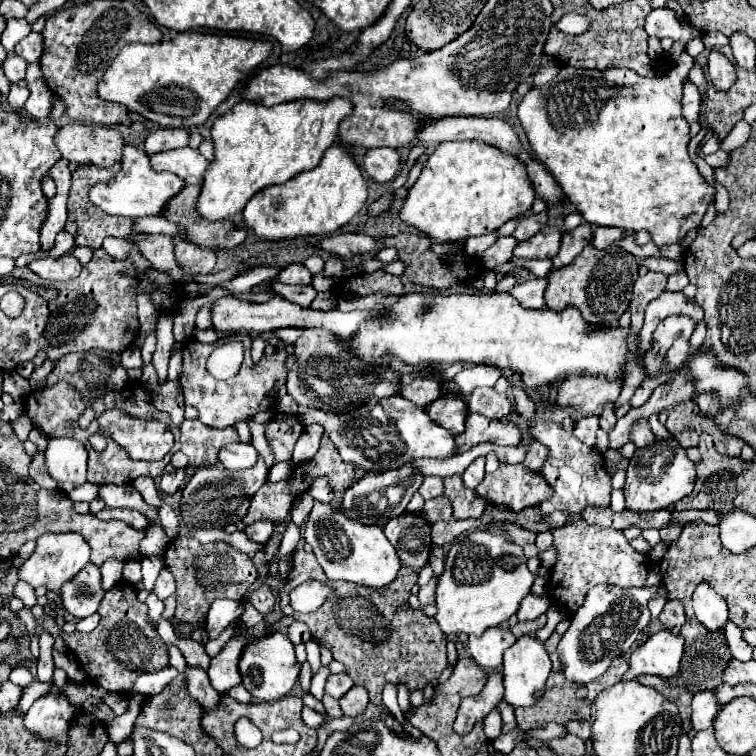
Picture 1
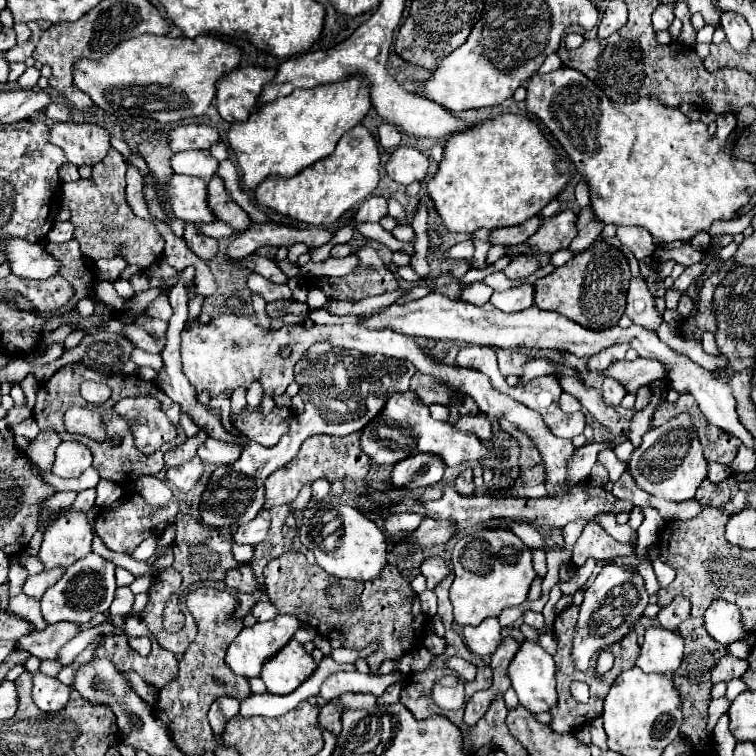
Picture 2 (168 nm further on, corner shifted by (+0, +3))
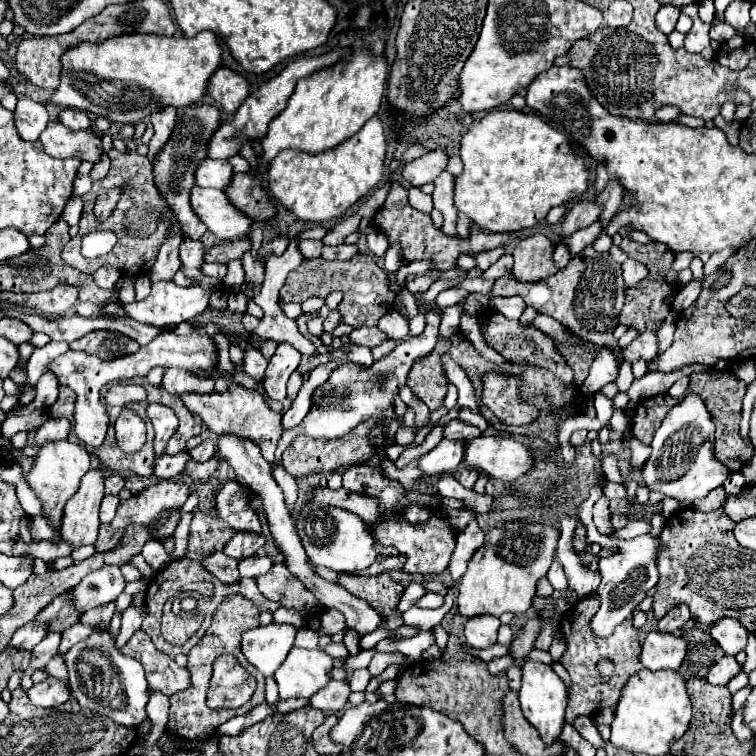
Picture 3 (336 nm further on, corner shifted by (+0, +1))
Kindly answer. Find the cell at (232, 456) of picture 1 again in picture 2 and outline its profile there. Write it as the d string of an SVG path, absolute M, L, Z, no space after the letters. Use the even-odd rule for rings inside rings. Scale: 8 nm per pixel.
M213 437L205 439L205 443L199 447L197 455L203 463L211 465L231 465L241 457L241 449L235 449L229 441L215 441Z

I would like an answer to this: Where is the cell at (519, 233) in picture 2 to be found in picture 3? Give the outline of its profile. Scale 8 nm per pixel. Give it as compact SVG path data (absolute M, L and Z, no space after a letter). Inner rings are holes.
M393 181L393 187L389 191L387 201L383 203L383 207L375 213L373 217L373 227L381 229L387 235L389 245L399 245L401 247L401 257L403 261L431 261L433 267L437 271L447 271L451 267L457 265L457 257L459 255L475 255L481 251L489 251L495 249L499 245L507 245L507 241L511 239L509 233L469 233L469 239L461 239L459 235L451 237L445 235L441 229L435 229L431 223L431 217L427 213L415 211L409 203L407 203L407 187Z

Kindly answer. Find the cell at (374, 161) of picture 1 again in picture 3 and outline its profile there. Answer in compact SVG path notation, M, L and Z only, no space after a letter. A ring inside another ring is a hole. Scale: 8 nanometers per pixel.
M437 147L435 151L429 151L423 157L407 163L403 167L403 181L413 187L421 187L425 183L431 183L431 181L435 181L435 177L441 171L445 171L447 163L449 163L447 151L443 147Z

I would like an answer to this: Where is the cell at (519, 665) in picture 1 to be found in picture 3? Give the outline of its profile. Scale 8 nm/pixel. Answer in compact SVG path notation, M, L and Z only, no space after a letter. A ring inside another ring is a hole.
M527 661L523 665L523 685L519 691L521 709L525 719L539 731L539 737L545 745L557 743L561 729L565 725L565 707L567 707L567 689L563 681L555 675L555 671L549 665L543 663L531 663Z

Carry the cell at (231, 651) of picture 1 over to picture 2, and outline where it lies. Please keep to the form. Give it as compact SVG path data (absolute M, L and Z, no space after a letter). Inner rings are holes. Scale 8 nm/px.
M277 615L275 619L271 621L257 621L253 627L247 627L247 629L241 629L241 633L233 639L233 643L227 647L227 665L229 669L235 673L235 675L241 675L241 677L259 677L261 673L261 665L273 657L291 637L293 633L301 627L301 621L297 617L291 617L291 615Z

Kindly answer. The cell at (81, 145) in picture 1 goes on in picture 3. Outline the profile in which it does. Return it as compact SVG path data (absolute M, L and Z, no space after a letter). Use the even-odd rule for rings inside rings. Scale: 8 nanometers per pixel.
M49 121L39 139L45 147L45 153L55 159L77 157L97 163L103 153L101 139L93 131L71 131L59 121Z

